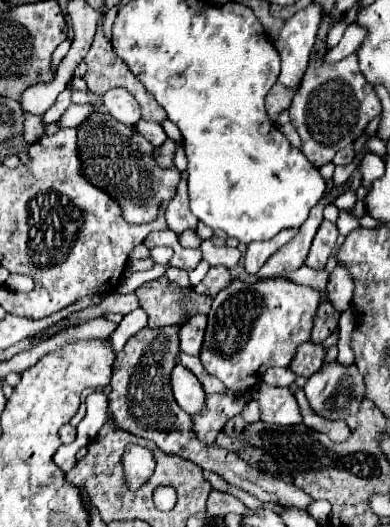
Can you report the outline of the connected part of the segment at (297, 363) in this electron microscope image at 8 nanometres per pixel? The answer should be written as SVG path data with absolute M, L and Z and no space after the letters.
M304 342L296 348L296 354L290 362L290 370L296 376L312 376L316 370L320 370L320 366L324 364L326 358L326 348L322 344L314 344L314 342Z

